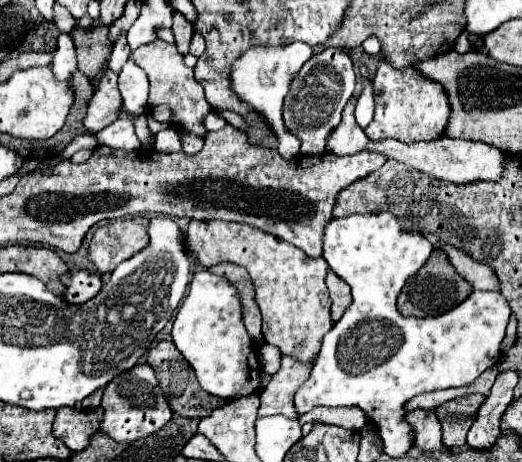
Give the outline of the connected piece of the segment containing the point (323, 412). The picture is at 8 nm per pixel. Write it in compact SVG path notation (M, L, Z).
M319 406L319 408L313 408L309 414L303 414L299 424L307 424L311 420L331 422L331 424L337 424L337 426L343 426L343 428L351 428L355 432L359 432L361 428L365 428L369 424L367 414L357 406L339 406L339 408Z

